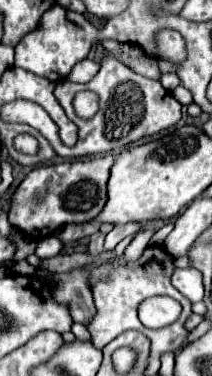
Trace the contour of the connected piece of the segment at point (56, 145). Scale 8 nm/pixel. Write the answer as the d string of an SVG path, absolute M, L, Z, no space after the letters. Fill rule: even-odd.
M104 55L102 59L102 67L98 71L98 75L90 81L90 83L70 83L70 81L60 81L54 89L54 95L58 99L58 103L62 105L62 109L66 111L66 115L78 125L78 143L74 147L66 147L60 137L58 137L58 127L54 123L36 123L34 119L28 121L30 127L34 127L36 131L40 131L48 143L52 145L52 149L66 159L76 159L76 157L86 157L86 155L102 155L102 153L110 153L114 149L121 149L132 141L138 141L142 137L148 137L168 129L170 125L178 123L182 117L182 105L170 95L170 91L166 91L160 81L154 79L146 79L142 75L136 75L132 69L128 69L124 63L120 63L116 57L112 55ZM78 91L93 91L98 95L98 111L92 119L80 119L72 107L72 99Z

